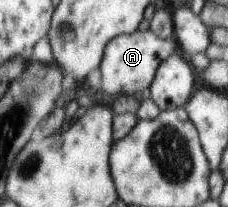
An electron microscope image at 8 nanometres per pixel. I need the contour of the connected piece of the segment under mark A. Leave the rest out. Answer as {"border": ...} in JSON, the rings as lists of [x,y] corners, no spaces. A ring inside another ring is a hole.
{"border":[[[150,29],[115,36],[104,46],[102,58],[98,64],[101,79],[98,99],[109,99],[116,95],[132,95],[148,88],[156,76],[157,68],[176,50],[179,50],[179,47],[174,37],[158,38],[150,32]]]}

